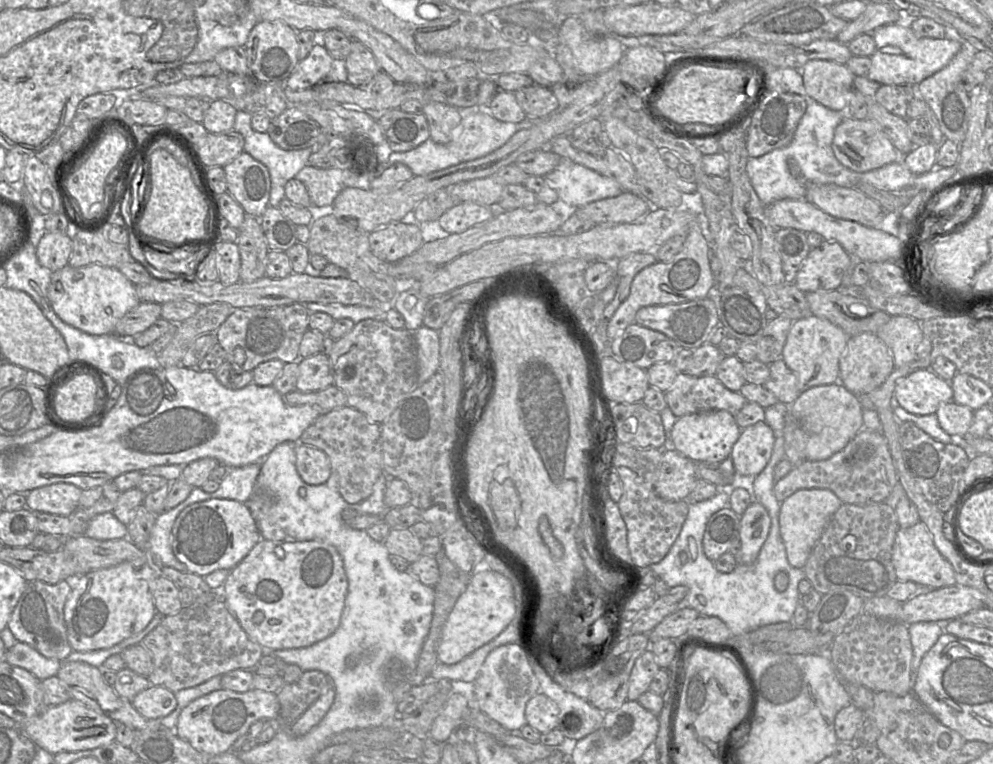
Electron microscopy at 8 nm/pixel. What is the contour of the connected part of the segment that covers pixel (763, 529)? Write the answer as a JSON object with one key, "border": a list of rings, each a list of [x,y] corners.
{"border":[[[752,502],[740,516],[739,538],[741,548],[734,555],[738,563],[752,564],[758,557],[771,525],[766,508],[759,502]]]}

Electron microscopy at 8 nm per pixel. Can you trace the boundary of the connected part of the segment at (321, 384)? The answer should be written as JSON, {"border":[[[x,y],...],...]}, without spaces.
{"border":[[[319,352],[307,358],[299,358],[298,364],[298,391],[314,392],[334,384],[329,356]]]}

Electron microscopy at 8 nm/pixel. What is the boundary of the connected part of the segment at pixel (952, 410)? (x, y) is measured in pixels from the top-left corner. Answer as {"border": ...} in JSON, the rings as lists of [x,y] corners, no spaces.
{"border":[[[951,400],[941,403],[935,414],[942,429],[954,438],[962,438],[967,435],[973,413],[970,407]]]}

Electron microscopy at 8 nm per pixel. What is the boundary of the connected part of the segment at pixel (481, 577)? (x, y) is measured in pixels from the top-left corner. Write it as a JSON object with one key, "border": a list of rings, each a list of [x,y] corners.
{"border":[[[485,570],[473,573],[464,593],[455,603],[443,626],[438,645],[438,661],[453,665],[478,648],[496,638],[516,614],[514,589],[511,581],[502,574]]]}

